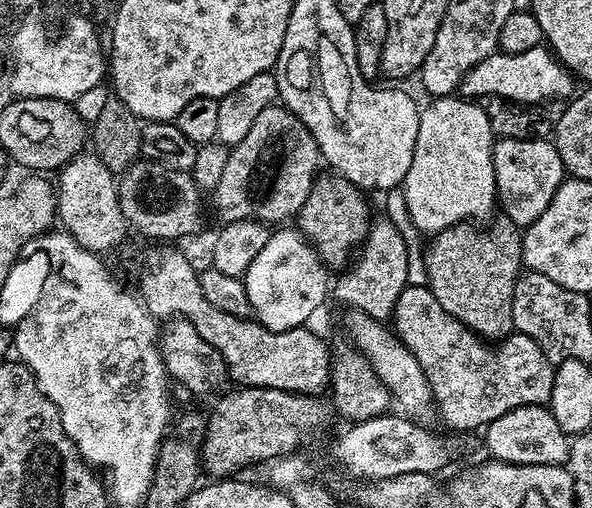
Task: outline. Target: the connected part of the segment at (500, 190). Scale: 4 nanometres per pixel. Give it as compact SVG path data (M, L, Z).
M498 138L491 150L497 205L502 216L508 217L514 225L520 227L532 225L541 211L549 207L549 199L553 199L557 187L565 180L561 155L557 155L554 140Z

